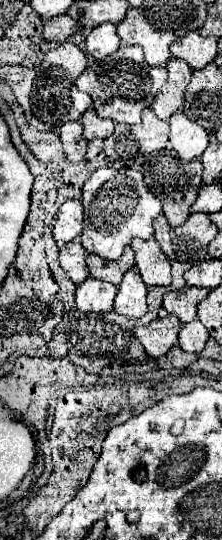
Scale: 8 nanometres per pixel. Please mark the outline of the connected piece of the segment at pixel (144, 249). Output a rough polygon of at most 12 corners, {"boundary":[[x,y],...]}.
{"boundary":[[153,237],[133,239],[145,285],[171,283],[169,259]]}

